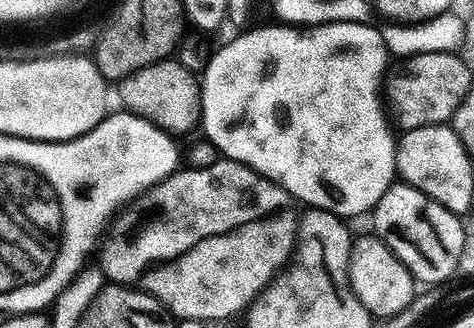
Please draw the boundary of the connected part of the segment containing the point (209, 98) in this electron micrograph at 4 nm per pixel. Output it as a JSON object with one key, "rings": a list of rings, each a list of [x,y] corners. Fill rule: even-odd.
{"rings":[[[330,21],[324,25],[315,25],[312,27],[294,27],[292,25],[282,25],[280,23],[272,23],[273,25],[261,25],[258,29],[253,29],[254,27],[246,28],[238,37],[233,37],[217,54],[210,56],[208,58],[207,64],[200,74],[199,84],[201,87],[201,119],[199,122],[199,129],[205,133],[203,134],[204,140],[209,141],[210,144],[217,149],[218,154],[222,158],[228,159],[230,161],[238,161],[243,163],[247,167],[251,167],[255,172],[260,175],[260,177],[265,177],[269,181],[274,181],[279,187],[283,187],[289,193],[289,196],[293,198],[294,201],[300,203],[302,206],[311,209],[322,209],[328,213],[333,213],[335,216],[342,219],[348,219],[359,215],[360,213],[372,213],[373,208],[379,203],[379,199],[383,199],[383,195],[392,187],[395,183],[395,178],[397,177],[397,137],[395,132],[393,133],[394,126],[391,124],[389,126],[389,121],[385,118],[385,109],[387,113],[387,105],[383,100],[383,86],[387,81],[387,72],[385,73],[385,68],[388,67],[389,61],[391,62],[391,54],[388,49],[386,49],[383,39],[381,38],[380,28],[373,23],[362,23],[359,21]]]}

